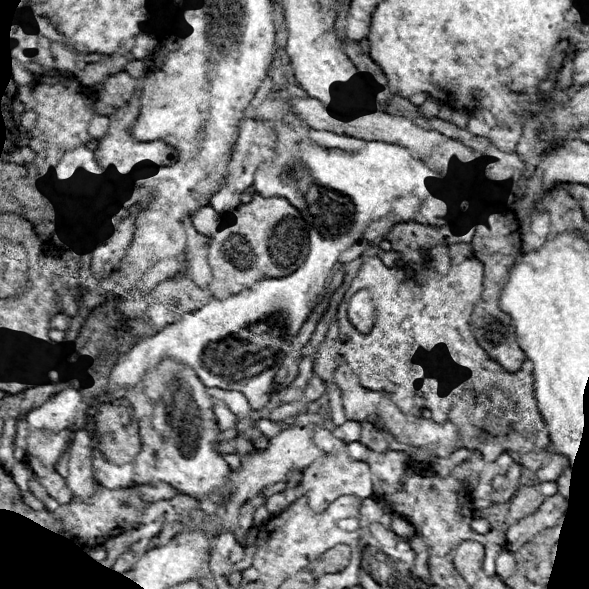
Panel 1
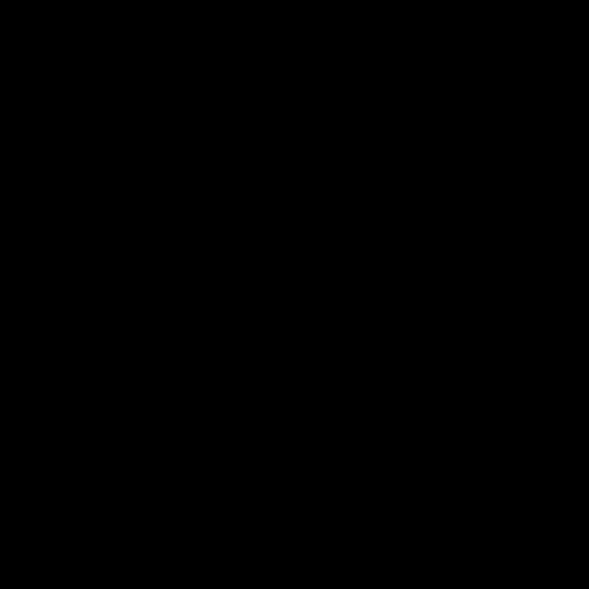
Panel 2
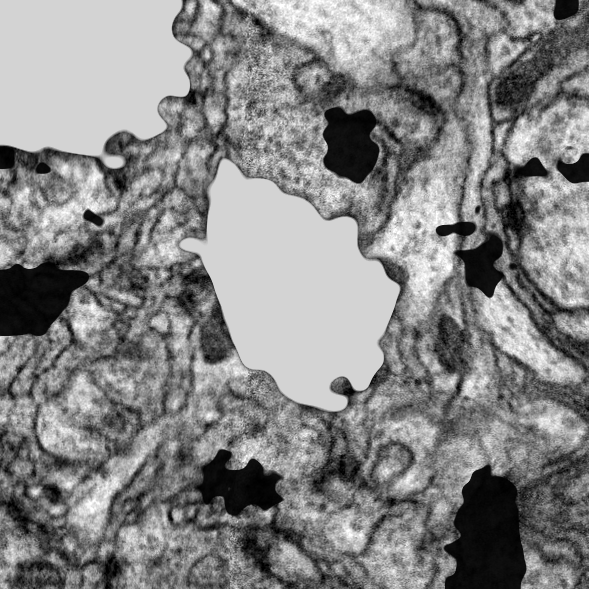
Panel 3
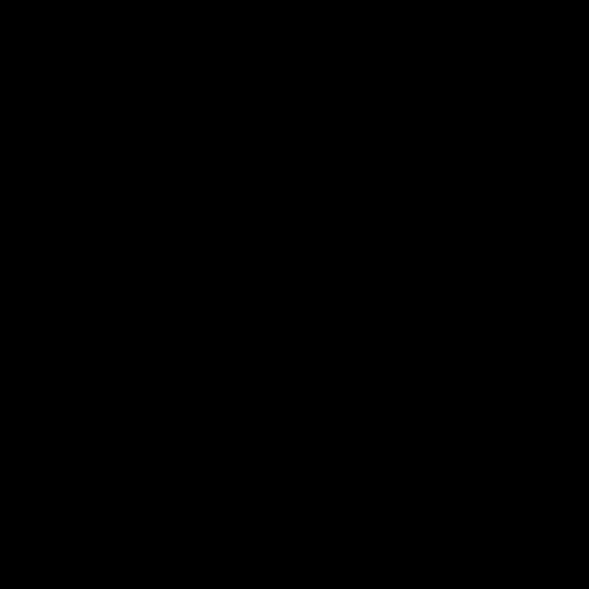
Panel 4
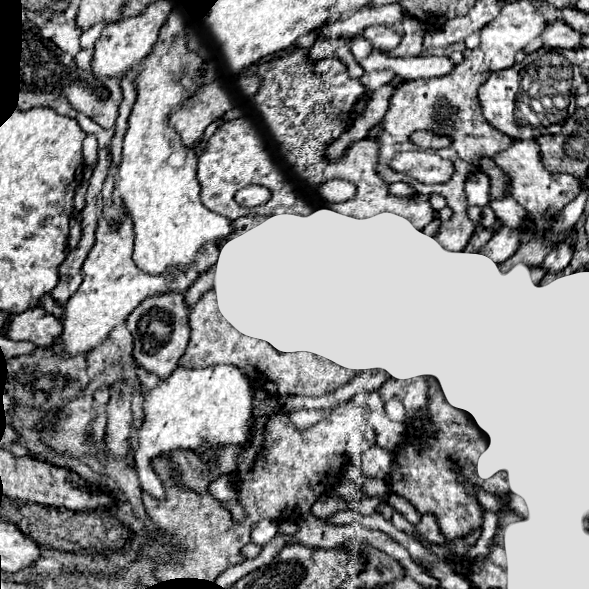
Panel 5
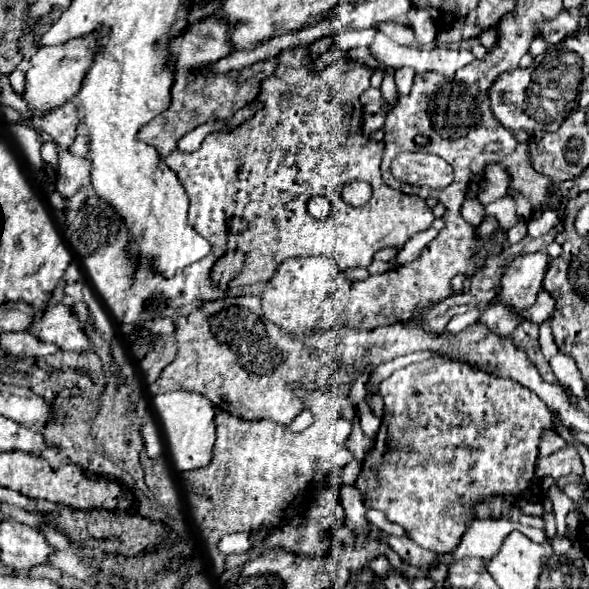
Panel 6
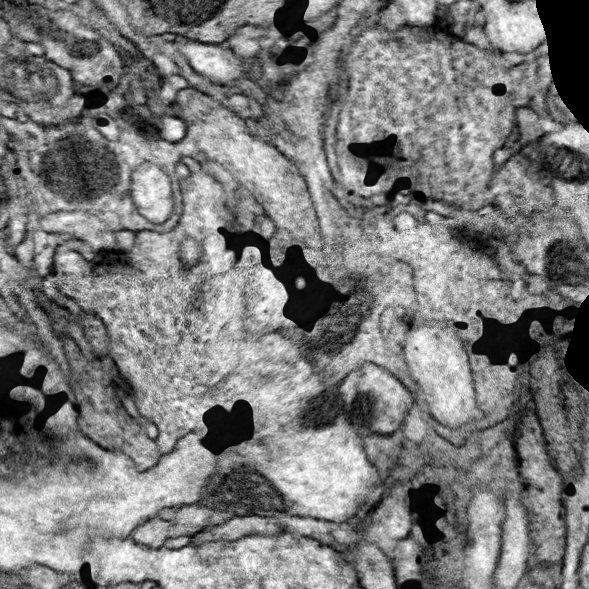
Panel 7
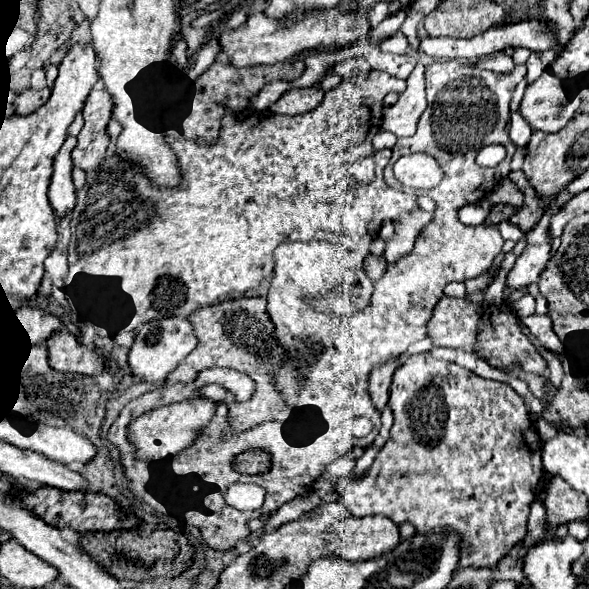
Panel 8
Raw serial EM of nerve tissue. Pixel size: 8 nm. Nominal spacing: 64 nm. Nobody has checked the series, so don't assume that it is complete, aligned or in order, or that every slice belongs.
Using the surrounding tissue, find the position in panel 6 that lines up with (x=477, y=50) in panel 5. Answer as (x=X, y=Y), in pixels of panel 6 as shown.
(x=488, y=43)

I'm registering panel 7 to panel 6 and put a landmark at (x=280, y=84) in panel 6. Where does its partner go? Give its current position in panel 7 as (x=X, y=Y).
(x=85, y=335)

